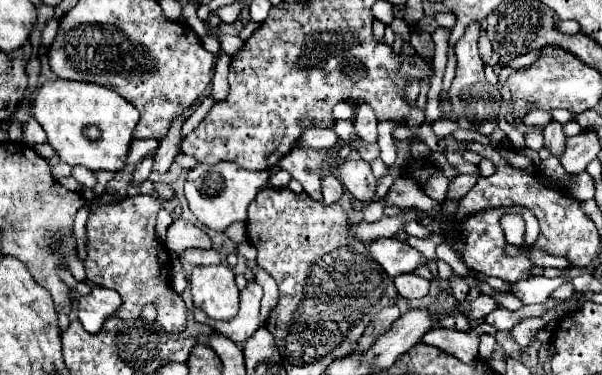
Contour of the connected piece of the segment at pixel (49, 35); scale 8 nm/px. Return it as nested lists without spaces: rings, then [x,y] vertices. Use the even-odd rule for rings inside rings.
[[[52,18],[42,31],[42,46],[48,47],[54,41],[59,26],[59,20]]]

